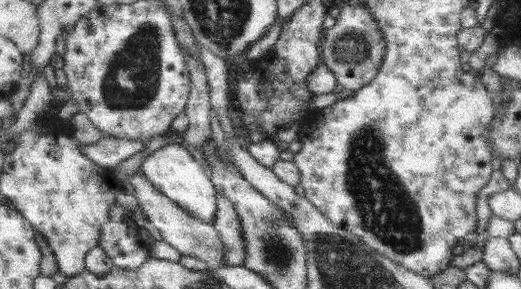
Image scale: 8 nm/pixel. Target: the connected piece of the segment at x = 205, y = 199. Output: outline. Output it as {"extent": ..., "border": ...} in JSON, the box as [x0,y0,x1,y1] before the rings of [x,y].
{"extent":[140,140,219,223],"border":[[[162,140],[160,148],[143,161],[140,170],[156,189],[165,193],[186,212],[202,218],[202,221],[214,223],[218,213],[219,193],[214,185],[211,169],[194,159],[192,153],[182,147],[179,141]]]}

